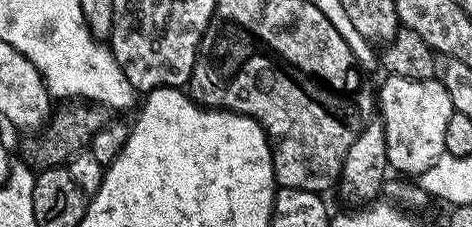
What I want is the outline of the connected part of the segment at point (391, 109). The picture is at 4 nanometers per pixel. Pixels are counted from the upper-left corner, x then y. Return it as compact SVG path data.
M391 75L383 78L380 89L378 85L378 117L384 122L386 131L386 155L388 164L393 170L396 169L400 175L418 175L426 171L426 167L433 165L444 153L446 143L446 122L450 120L453 107L450 95L446 87L435 79L430 81L419 81L418 79L406 79L405 77L393 77Z

